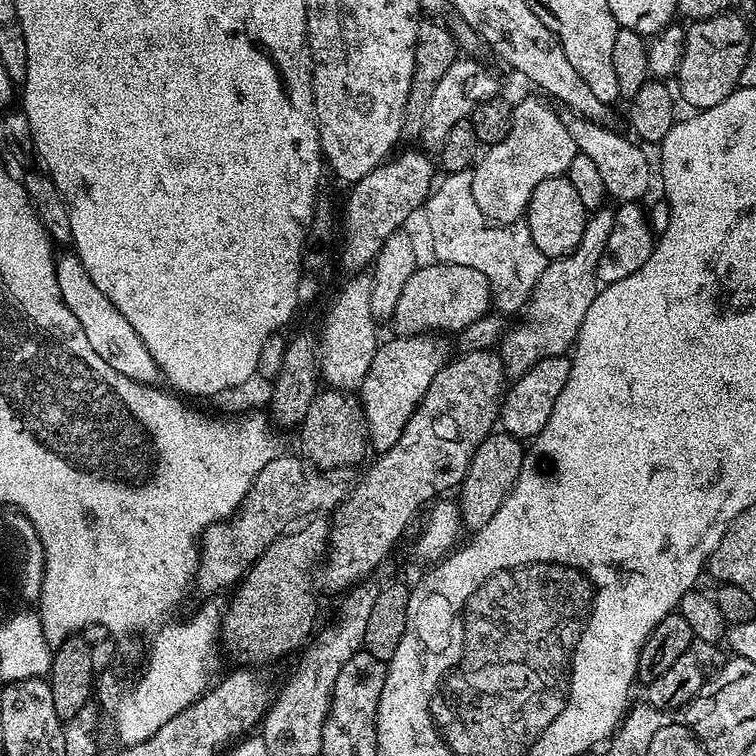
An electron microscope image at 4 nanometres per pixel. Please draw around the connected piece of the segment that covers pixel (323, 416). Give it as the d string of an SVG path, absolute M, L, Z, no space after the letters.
M320 390L310 402L310 410L306 410L304 419L298 425L300 431L300 448L303 459L316 470L344 470L356 464L364 456L366 448L366 425L362 405L355 395L344 390Z

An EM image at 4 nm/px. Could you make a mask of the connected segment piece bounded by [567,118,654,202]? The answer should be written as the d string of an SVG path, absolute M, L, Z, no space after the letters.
M572 118L567 121L567 126L570 138L576 144L577 153L594 162L602 182L606 182L606 190L611 199L616 199L616 202L643 201L643 196L648 192L648 183L654 180L654 168L653 165L652 168L648 165L648 156L643 152L645 149L635 139L627 135L619 136L618 133L604 128L608 126L595 120Z

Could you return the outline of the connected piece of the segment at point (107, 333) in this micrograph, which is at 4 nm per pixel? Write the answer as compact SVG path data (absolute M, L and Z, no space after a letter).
M74 254L57 255L56 277L62 300L66 302L66 306L74 314L74 318L78 318L78 326L82 326L86 338L90 341L90 347L94 349L94 354L98 354L98 358L102 358L102 362L106 362L106 366L118 370L118 374L122 374L126 378L137 380L139 384L159 385L162 380L161 370L154 362L150 352L146 350L142 338L138 338L134 326L130 326L130 322L126 322L126 318L118 310L118 306L114 306L114 302L110 302L110 298L106 298L106 294L102 294L102 290L98 290L98 286L94 286L94 278L90 278L90 274L86 274L86 266L79 258Z

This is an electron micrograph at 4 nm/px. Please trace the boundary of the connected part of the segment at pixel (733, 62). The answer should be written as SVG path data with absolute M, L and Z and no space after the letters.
M735 11L720 12L717 16L707 16L705 20L691 21L684 33L684 52L680 56L680 66L674 73L679 99L684 99L692 110L718 106L718 102L736 91L742 66L746 66L746 58L752 47L754 40L748 33L748 24Z

